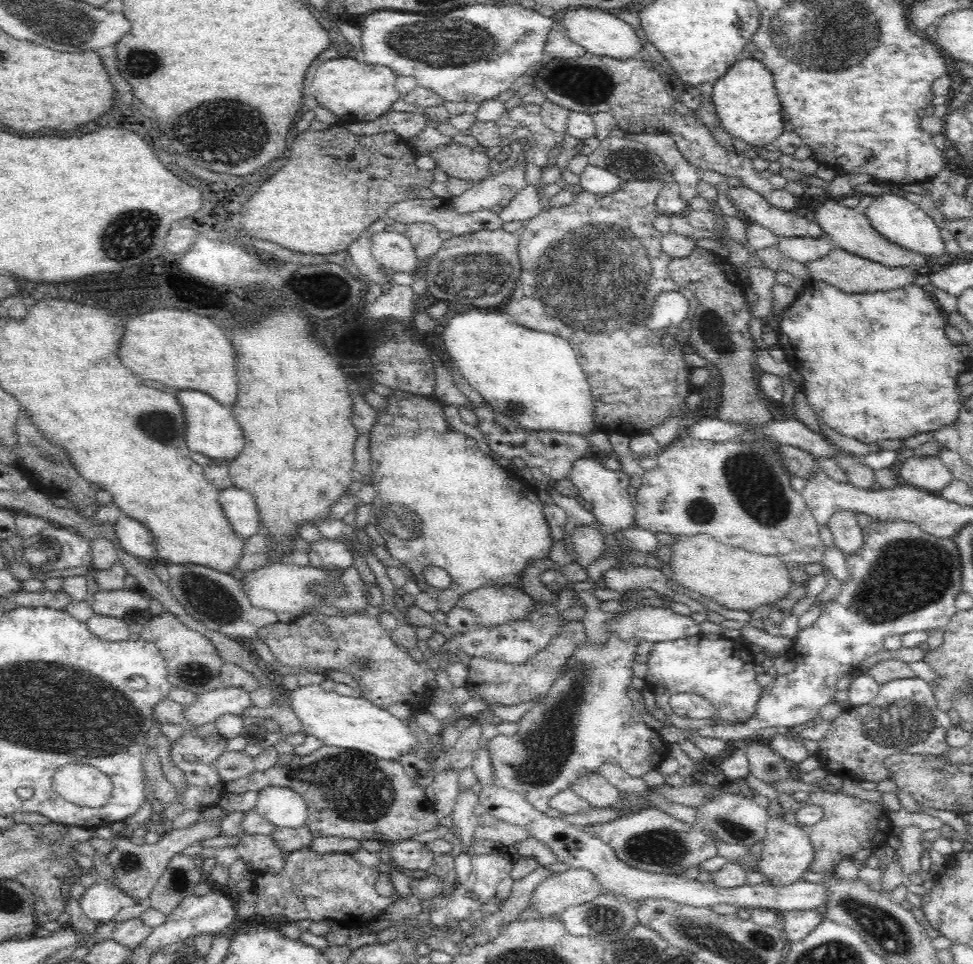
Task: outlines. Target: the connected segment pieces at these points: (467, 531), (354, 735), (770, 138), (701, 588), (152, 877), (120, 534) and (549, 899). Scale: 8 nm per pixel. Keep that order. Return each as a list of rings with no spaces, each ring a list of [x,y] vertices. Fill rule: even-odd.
[[[389,394],[384,396],[386,399],[386,408],[382,410],[376,410],[375,422],[369,431],[369,451],[371,454],[371,467],[369,470],[370,476],[372,476],[372,487],[376,490],[376,497],[371,502],[371,515],[369,516],[370,524],[373,524],[379,532],[388,532],[388,534],[397,534],[402,537],[410,537],[410,540],[384,540],[384,546],[390,554],[403,562],[414,572],[415,581],[419,588],[424,592],[427,592],[431,597],[436,600],[437,608],[440,608],[442,612],[447,613],[456,602],[460,594],[464,592],[470,592],[474,588],[480,588],[480,586],[486,586],[486,584],[516,584],[521,587],[516,580],[518,576],[530,560],[534,558],[546,558],[548,557],[548,548],[552,546],[552,537],[550,536],[550,529],[548,523],[544,518],[543,506],[545,503],[540,501],[536,490],[532,490],[529,484],[522,482],[516,476],[507,474],[506,469],[502,468],[493,458],[482,453],[476,446],[476,441],[470,438],[465,433],[454,430],[450,427],[444,415],[443,405],[434,395],[422,396],[414,395],[399,397],[395,394]],[[428,566],[439,566],[444,568],[446,572],[451,576],[452,582],[445,589],[433,587],[430,583],[427,583],[424,577],[424,569]]]
[[[320,685],[299,686],[288,691],[288,698],[294,715],[300,720],[306,735],[316,736],[325,746],[360,750],[378,759],[399,760],[401,754],[417,748],[417,739],[404,721],[371,704],[363,697],[340,696],[335,691],[328,692]]]
[[[744,57],[732,62],[724,76],[714,80],[711,94],[711,102],[721,125],[734,138],[762,147],[775,143],[777,136],[782,134],[782,105],[774,88],[772,73],[757,59]]]
[[[706,533],[686,535],[672,535],[674,542],[670,545],[669,565],[672,570],[672,577],[678,580],[682,586],[688,590],[694,590],[698,594],[702,594],[706,599],[711,598],[714,602],[730,610],[743,610],[750,613],[756,610],[762,604],[777,603],[780,606],[787,599],[792,579],[786,564],[783,563],[777,556],[758,554],[748,552],[740,547],[733,547],[718,542],[713,536]]]
[[[200,822],[200,824],[193,823],[184,830],[172,830],[170,834],[162,836],[156,844],[134,844],[127,840],[125,835],[111,838],[114,848],[106,854],[106,858],[114,869],[112,882],[114,882],[114,885],[118,885],[117,890],[126,902],[145,902],[148,900],[151,890],[156,886],[160,876],[164,874],[172,854],[181,852],[186,846],[190,846],[194,842],[215,838],[220,831],[221,826],[219,824]]]
[[[121,514],[115,522],[115,531],[120,546],[125,552],[138,558],[154,558],[157,554],[155,540],[148,528],[139,520]]]
[[[569,868],[540,883],[534,889],[528,909],[535,918],[552,920],[567,906],[590,902],[605,893],[593,872],[585,868]]]

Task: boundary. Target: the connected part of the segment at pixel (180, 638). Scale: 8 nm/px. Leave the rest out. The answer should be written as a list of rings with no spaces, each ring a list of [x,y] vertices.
[[[162,610],[147,625],[137,628],[137,631],[140,639],[153,642],[158,647],[164,657],[169,673],[167,678],[172,688],[183,688],[194,695],[200,695],[223,686],[221,672],[225,662],[216,647],[209,638],[180,622],[175,614]]]

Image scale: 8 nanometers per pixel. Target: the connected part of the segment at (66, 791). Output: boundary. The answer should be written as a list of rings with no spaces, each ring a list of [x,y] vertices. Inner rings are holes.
[[[88,764],[62,766],[54,774],[52,784],[68,802],[90,808],[106,804],[113,791],[110,777]]]

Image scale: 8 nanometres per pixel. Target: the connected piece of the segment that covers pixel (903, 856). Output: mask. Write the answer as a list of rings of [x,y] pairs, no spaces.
[[[911,825],[896,831],[901,836],[900,846],[897,847],[897,856],[899,856],[903,873],[908,876],[908,872],[916,874],[920,870],[920,853],[922,852],[922,840],[924,840],[924,831],[918,826]]]

